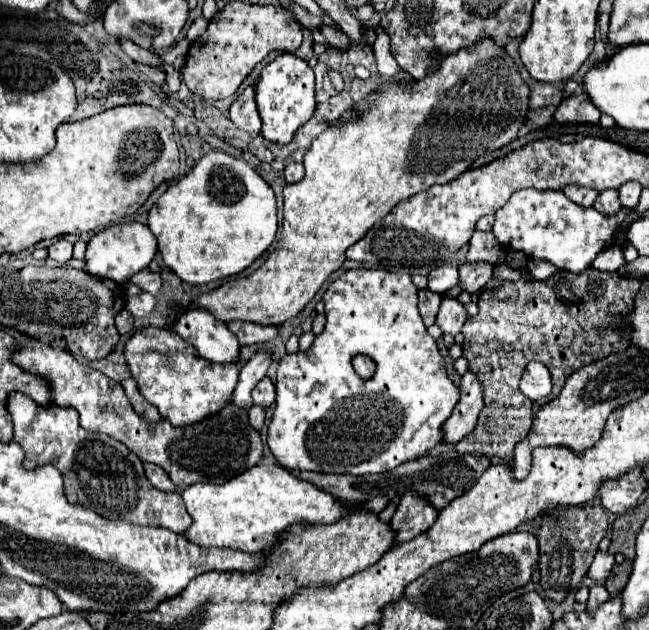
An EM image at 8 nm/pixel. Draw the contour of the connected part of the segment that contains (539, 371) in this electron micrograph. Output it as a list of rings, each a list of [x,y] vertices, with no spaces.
[[[530,361],[522,373],[520,391],[532,401],[538,401],[538,399],[550,395],[552,379],[550,379],[548,369],[538,361]]]

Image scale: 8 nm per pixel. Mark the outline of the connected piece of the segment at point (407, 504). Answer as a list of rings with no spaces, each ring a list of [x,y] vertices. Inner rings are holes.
[[[406,493],[398,507],[394,517],[390,519],[390,527],[394,529],[394,545],[406,543],[426,531],[428,527],[434,525],[439,511],[430,507],[430,503],[414,493]]]

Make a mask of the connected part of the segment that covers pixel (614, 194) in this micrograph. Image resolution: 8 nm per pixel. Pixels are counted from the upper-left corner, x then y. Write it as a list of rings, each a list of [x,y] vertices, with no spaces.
[[[604,189],[598,193],[596,201],[594,201],[594,209],[604,213],[604,215],[614,215],[620,209],[620,199],[618,199],[618,191],[616,189]]]

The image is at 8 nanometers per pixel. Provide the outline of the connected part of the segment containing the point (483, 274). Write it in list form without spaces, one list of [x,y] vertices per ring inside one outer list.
[[[466,261],[464,265],[460,265],[460,285],[470,293],[482,291],[482,287],[486,285],[486,281],[492,275],[494,275],[492,263],[484,263],[484,261],[470,263],[470,261]]]

